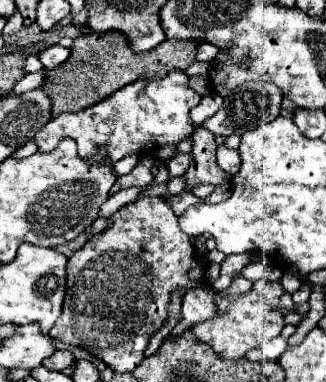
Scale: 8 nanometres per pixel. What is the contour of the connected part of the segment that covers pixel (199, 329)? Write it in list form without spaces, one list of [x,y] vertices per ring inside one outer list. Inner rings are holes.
[[[256,289],[242,293],[242,295],[226,297],[226,299],[216,295],[216,307],[218,307],[216,317],[192,325],[190,331],[196,335],[200,343],[210,345],[220,359],[240,359],[250,349],[260,347],[266,341],[278,337],[280,331],[284,329],[282,313],[272,309]]]

